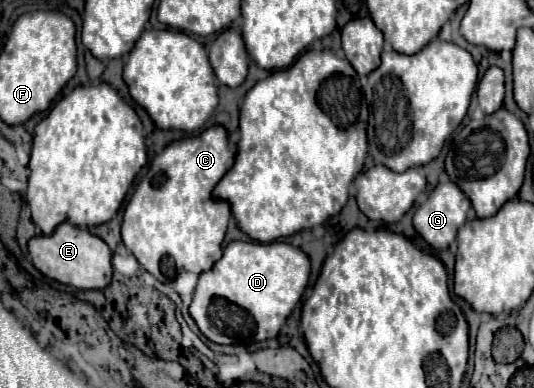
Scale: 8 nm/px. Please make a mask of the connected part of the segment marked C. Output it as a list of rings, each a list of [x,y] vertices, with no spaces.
[[[211,127],[197,137],[173,141],[151,161],[147,175],[137,183],[133,197],[125,207],[121,239],[125,247],[135,255],[139,265],[155,279],[165,281],[165,275],[161,273],[163,257],[171,257],[175,261],[175,271],[189,271],[195,275],[209,271],[213,263],[221,257],[221,243],[225,237],[227,223],[231,219],[231,209],[225,201],[215,201],[211,197],[211,191],[219,183],[219,179],[231,169],[233,161],[235,151],[229,149],[227,131],[223,127]]]

